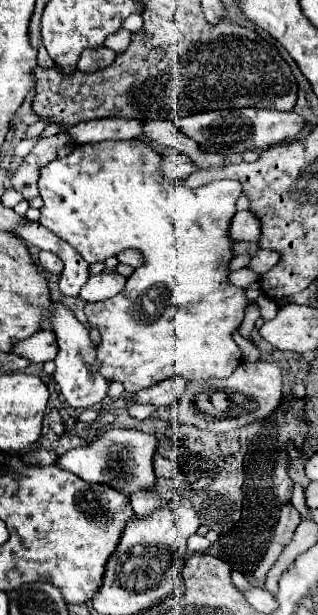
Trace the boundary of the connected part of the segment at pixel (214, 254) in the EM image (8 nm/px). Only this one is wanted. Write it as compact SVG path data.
M141 140L77 144L75 152L69 152L65 158L49 162L41 170L41 178L39 178L39 194L45 202L45 206L41 208L39 224L43 224L53 234L57 234L65 242L69 242L87 262L89 262L89 254L97 254L103 250L105 252L107 250L119 252L125 248L137 248L145 256L145 264L133 272L133 276L129 278L129 284L125 284L125 288L123 288L123 292L119 292L119 296L113 296L111 300L105 300L105 302L93 302L93 304L85 306L85 314L87 314L89 324L101 332L101 344L97 348L97 358L101 360L101 374L107 376L109 380L123 382L127 394L135 394L143 388L151 388L153 384L165 380L165 378L171 378L171 376L183 376L187 380L203 380L203 382L209 382L213 378L231 376L231 372L235 372L235 368L241 364L241 356L243 356L243 352L239 350L239 346L233 340L233 332L241 326L245 310L251 304L249 298L245 296L243 288L229 284L229 274L231 274L229 264L235 254L231 248L231 240L227 240L227 228L231 228L231 220L237 212L235 202L241 196L241 184L237 180L217 180L217 182L211 182L211 184L205 184L199 188L187 188L181 180L165 178L161 172L161 162L163 162L163 154L153 150L149 144L145 144Z

